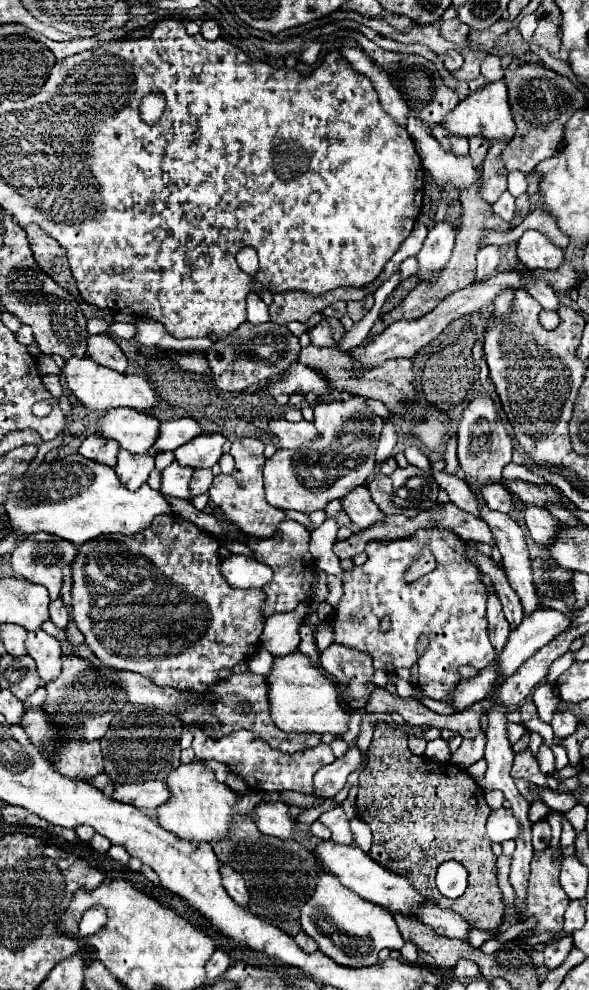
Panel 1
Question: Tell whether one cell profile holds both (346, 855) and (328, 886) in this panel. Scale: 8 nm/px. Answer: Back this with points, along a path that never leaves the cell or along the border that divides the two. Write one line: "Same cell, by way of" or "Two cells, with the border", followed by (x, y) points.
Two cells, with the border (324, 872), (333, 874), (348, 890), (353, 890), (364, 900), (373, 902), (392, 913)

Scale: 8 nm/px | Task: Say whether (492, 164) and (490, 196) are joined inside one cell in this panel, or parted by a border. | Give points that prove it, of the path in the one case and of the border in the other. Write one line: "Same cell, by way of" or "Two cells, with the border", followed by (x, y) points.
Same cell, by way of (485, 181)

